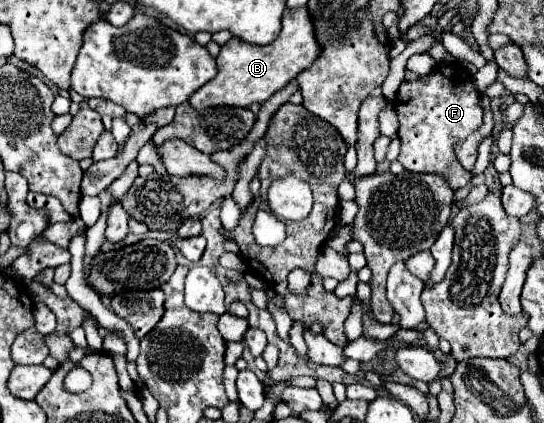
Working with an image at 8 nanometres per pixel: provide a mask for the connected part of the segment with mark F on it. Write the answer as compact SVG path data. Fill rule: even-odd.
M455 62L437 66L417 82L403 82L395 98L395 110L401 122L401 152L397 160L403 168L409 172L441 174L447 178L447 184L451 184L453 192L467 186L471 182L471 174L455 160L453 146L465 140L483 122L483 110L479 108L475 88L471 88L469 72Z

